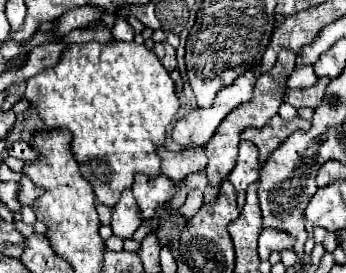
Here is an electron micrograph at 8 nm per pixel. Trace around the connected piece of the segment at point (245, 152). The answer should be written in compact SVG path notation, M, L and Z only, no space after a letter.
M240 142L240 154L238 154L238 162L234 166L234 170L230 172L228 180L234 184L236 188L236 196L238 196L238 206L244 206L244 196L246 196L246 188L258 180L258 172L260 172L260 160L258 160L258 148L252 142Z

